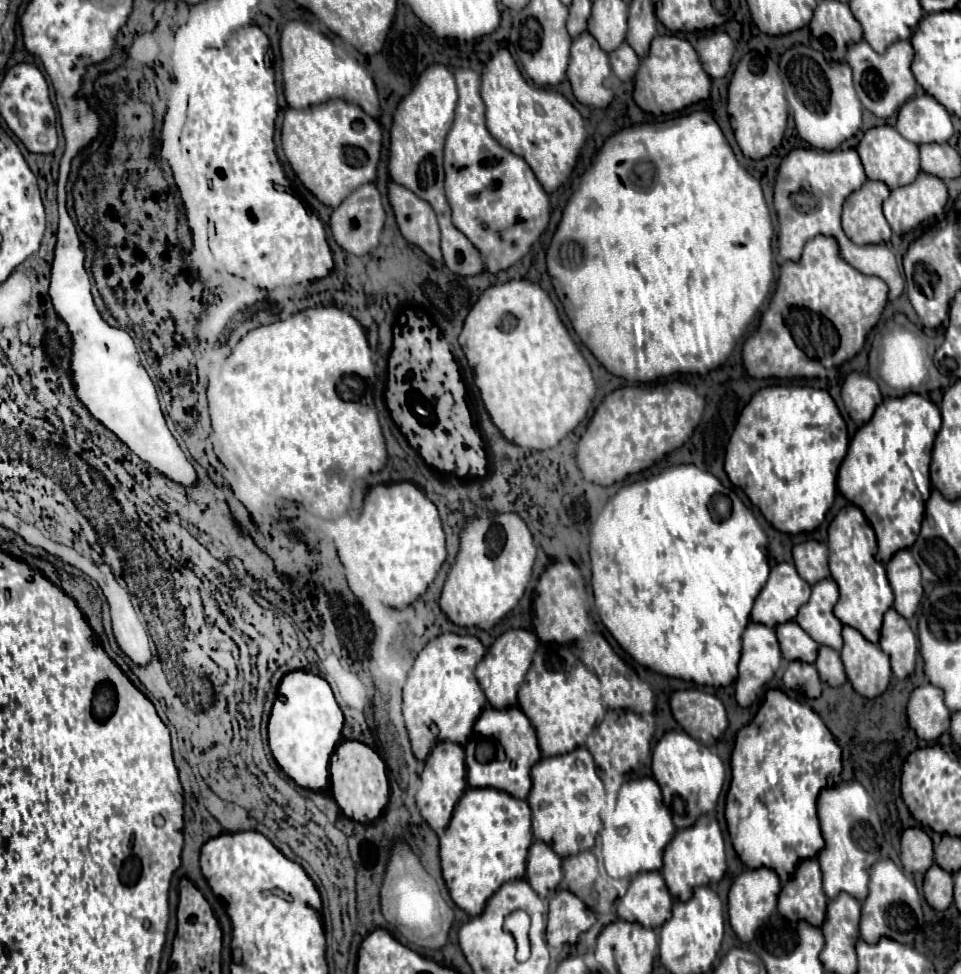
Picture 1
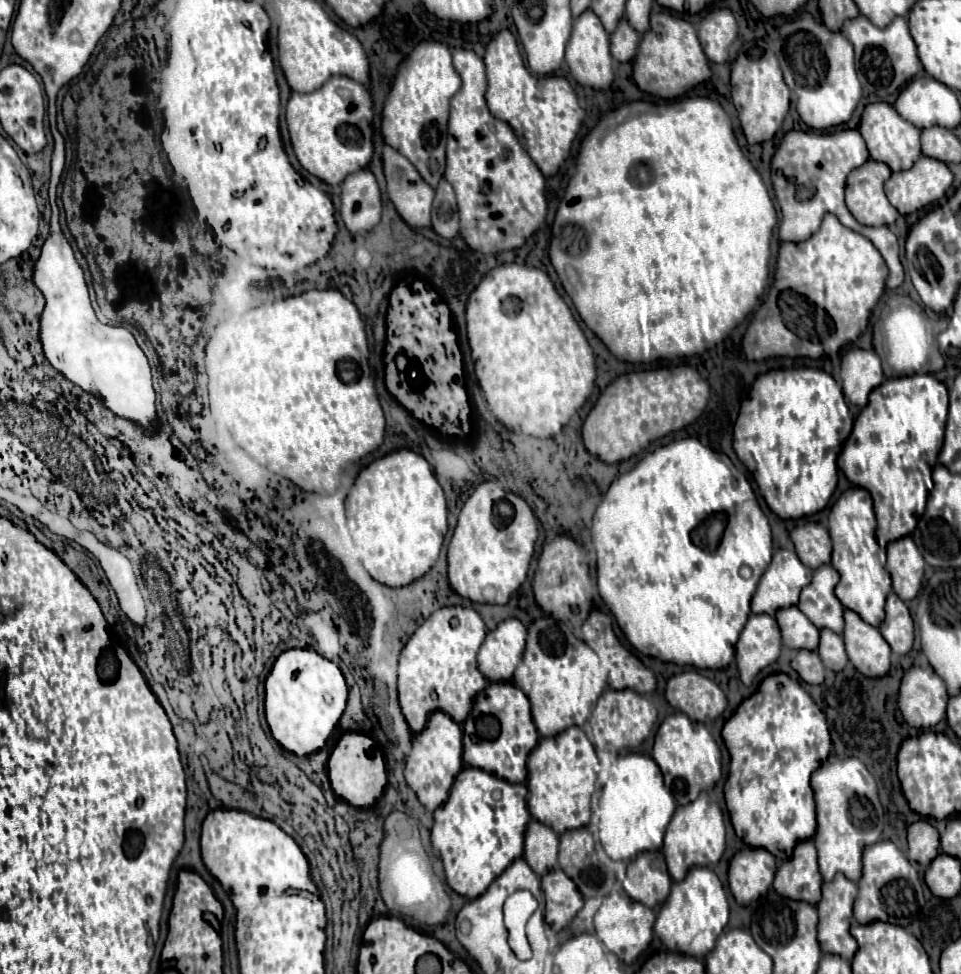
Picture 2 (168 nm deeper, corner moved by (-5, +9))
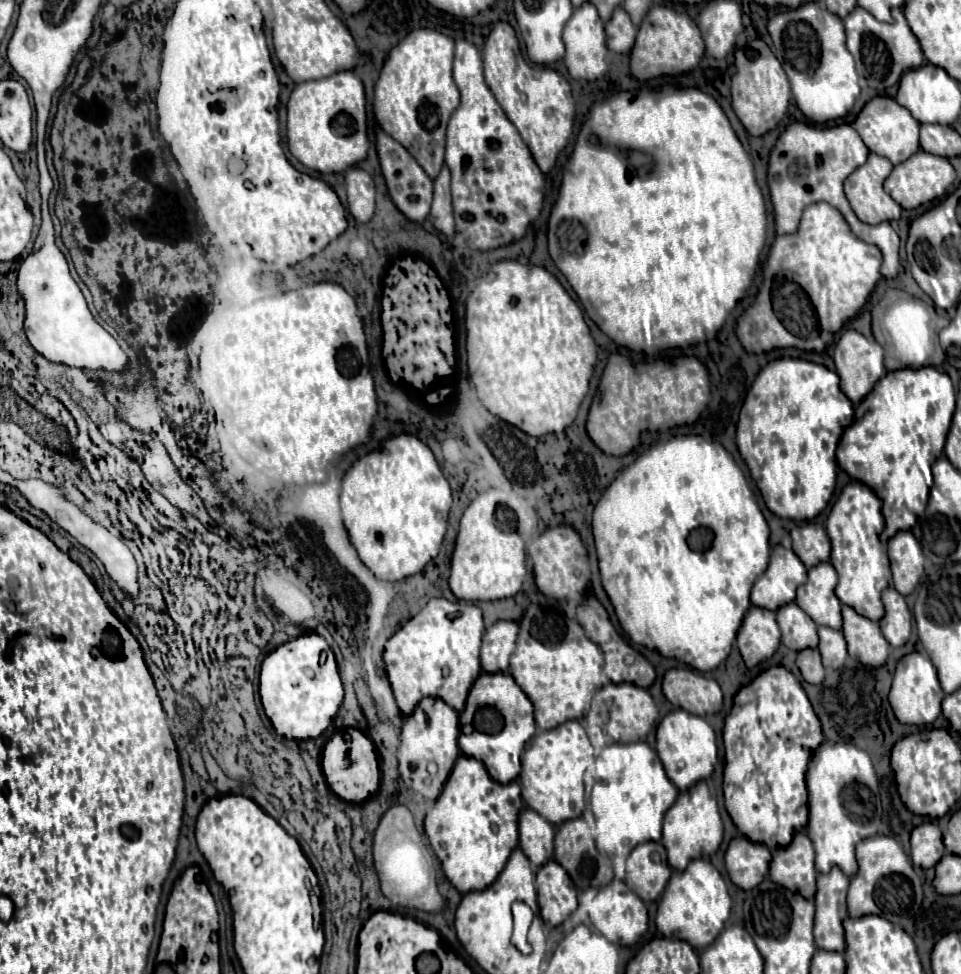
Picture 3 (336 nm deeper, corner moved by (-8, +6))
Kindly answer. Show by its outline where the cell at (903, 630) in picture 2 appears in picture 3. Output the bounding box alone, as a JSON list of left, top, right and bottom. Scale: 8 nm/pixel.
[880,586,912,648]

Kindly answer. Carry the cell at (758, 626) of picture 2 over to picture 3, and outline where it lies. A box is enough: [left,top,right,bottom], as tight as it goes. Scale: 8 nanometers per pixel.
[736,606,780,670]

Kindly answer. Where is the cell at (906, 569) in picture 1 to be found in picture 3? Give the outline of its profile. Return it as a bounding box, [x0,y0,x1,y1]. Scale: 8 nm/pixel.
[888,530,924,596]

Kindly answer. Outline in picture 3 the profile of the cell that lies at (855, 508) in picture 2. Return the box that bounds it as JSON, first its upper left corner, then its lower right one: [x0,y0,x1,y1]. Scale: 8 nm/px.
[826,482,892,622]

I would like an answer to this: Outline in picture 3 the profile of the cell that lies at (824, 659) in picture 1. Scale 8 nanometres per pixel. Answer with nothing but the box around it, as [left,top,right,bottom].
[818,626,848,668]

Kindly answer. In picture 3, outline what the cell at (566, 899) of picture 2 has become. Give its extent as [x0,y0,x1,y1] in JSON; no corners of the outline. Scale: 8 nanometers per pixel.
[536,860,578,926]

